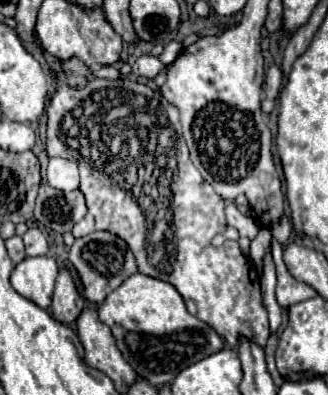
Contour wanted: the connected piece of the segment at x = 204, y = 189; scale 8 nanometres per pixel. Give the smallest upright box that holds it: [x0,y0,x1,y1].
[47,78,269,348]

